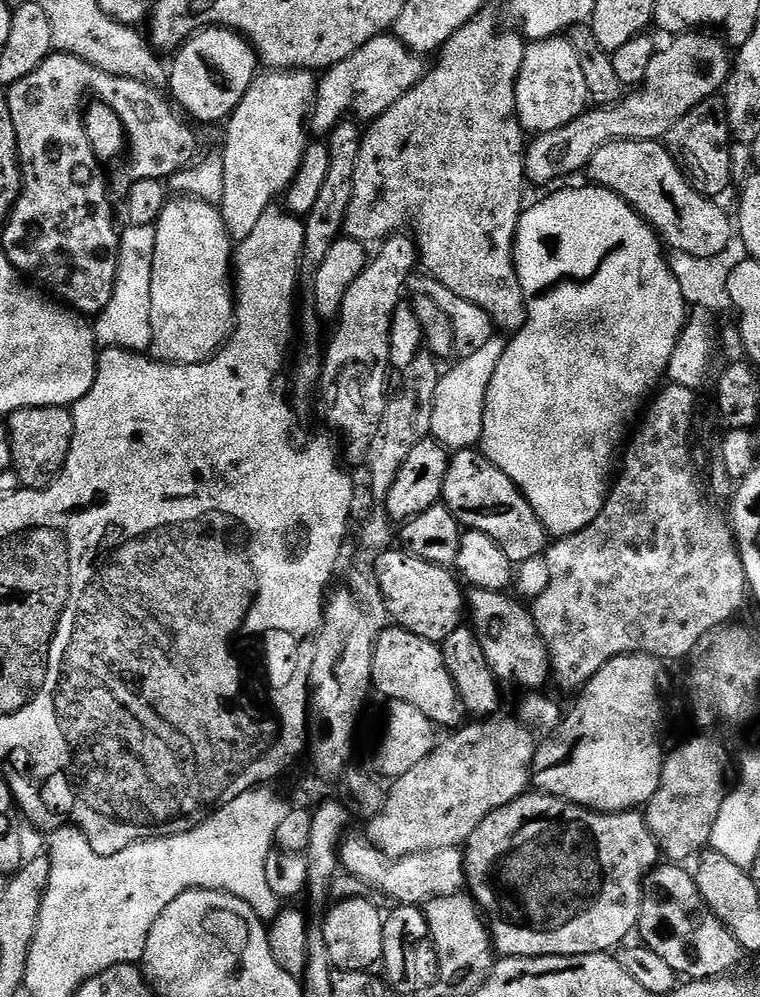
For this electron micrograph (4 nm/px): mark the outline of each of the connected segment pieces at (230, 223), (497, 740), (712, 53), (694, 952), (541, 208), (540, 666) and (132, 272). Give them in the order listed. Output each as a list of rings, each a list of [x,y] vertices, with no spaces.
[[[308,70],[265,71],[252,81],[228,117],[222,149],[226,186],[218,207],[233,242],[250,238],[262,214],[287,193],[298,174],[310,143],[310,113],[317,83],[317,77]]]
[[[492,720],[489,724],[465,723],[451,733],[452,740],[441,739],[432,753],[406,774],[395,777],[384,798],[382,810],[367,821],[366,838],[378,851],[400,860],[426,850],[460,848],[468,843],[470,834],[494,810],[514,802],[529,791],[532,779],[532,759],[536,756],[537,737],[532,737],[525,725],[512,720]]]
[[[693,30],[691,32],[686,32],[675,37],[676,40],[673,42],[669,48],[661,47],[656,53],[656,57],[650,62],[650,70],[648,71],[648,78],[644,81],[642,87],[639,90],[632,90],[627,93],[621,99],[619,104],[613,104],[611,106],[596,106],[591,110],[585,110],[585,112],[578,118],[574,118],[574,122],[570,122],[566,126],[562,126],[558,130],[550,130],[549,132],[541,132],[535,137],[536,140],[527,145],[526,155],[524,158],[524,174],[529,181],[532,180],[536,184],[552,184],[555,180],[564,180],[567,176],[572,176],[575,172],[583,173],[587,169],[590,158],[594,158],[594,154],[602,146],[606,146],[610,142],[615,140],[658,140],[663,141],[670,130],[674,130],[674,126],[678,126],[678,122],[682,122],[682,118],[686,118],[686,114],[690,114],[690,110],[694,110],[694,106],[698,106],[698,102],[703,100],[711,100],[723,89],[724,85],[728,83],[728,76],[732,72],[732,62],[733,57],[730,55],[730,48],[727,43],[719,35],[708,36],[712,34],[705,34],[700,30]]]
[[[664,862],[649,872],[644,880],[642,894],[642,910],[638,925],[638,936],[641,936],[643,947],[654,950],[658,958],[662,958],[670,965],[670,970],[676,972],[677,977],[688,980],[712,980],[715,976],[727,976],[733,971],[732,967],[742,957],[740,943],[726,930],[726,926],[716,917],[714,910],[706,906],[702,894],[696,885],[695,875],[688,872],[687,867],[679,863]]]
[[[599,186],[587,187],[564,188],[561,192],[538,201],[533,208],[532,205],[525,207],[520,217],[520,225],[516,231],[516,279],[528,301],[528,320],[505,343],[498,370],[494,370],[494,378],[490,378],[484,411],[484,455],[494,466],[498,466],[498,470],[502,470],[502,474],[506,474],[506,478],[519,486],[526,502],[530,502],[534,514],[538,514],[538,518],[544,523],[544,529],[552,538],[580,532],[590,526],[590,522],[594,522],[598,514],[602,514],[614,483],[612,467],[615,464],[617,467],[618,457],[630,436],[628,423],[641,415],[646,404],[644,396],[651,397],[654,389],[661,383],[659,380],[665,379],[675,344],[690,317],[690,305],[684,300],[682,288],[672,273],[665,245],[657,236],[656,229],[618,194]]]
[[[469,587],[466,592],[466,612],[470,617],[471,627],[476,637],[482,642],[482,648],[486,654],[486,660],[494,670],[497,681],[509,680],[512,684],[521,684],[524,690],[540,690],[544,683],[550,680],[550,657],[548,644],[542,638],[538,626],[534,622],[531,611],[524,608],[516,600],[511,600],[511,595],[494,590],[482,590],[481,588]]]
[[[128,224],[120,232],[118,246],[118,270],[114,282],[114,294],[110,294],[110,306],[102,310],[94,320],[96,343],[101,349],[124,348],[128,352],[144,354],[152,347],[152,323],[150,322],[150,278],[154,274],[153,225]]]

